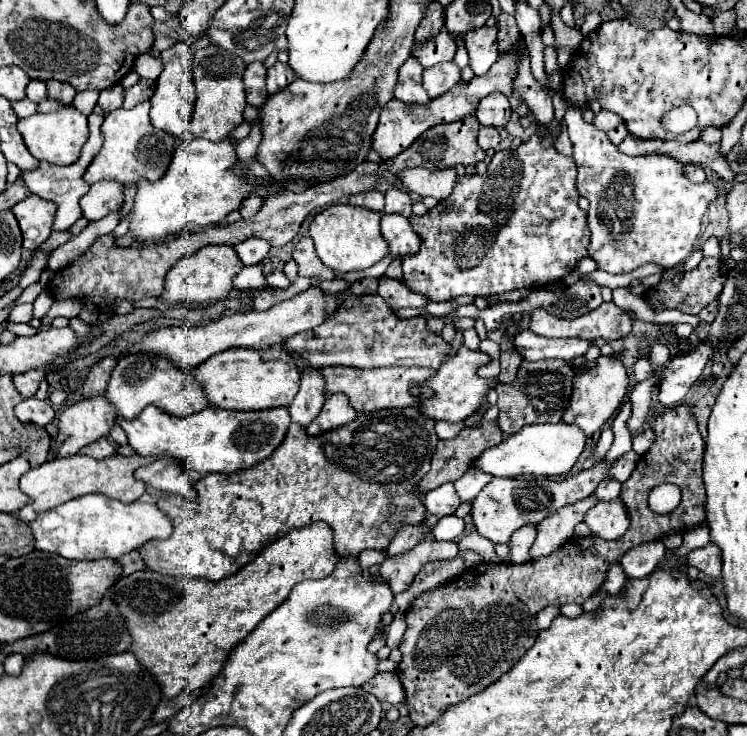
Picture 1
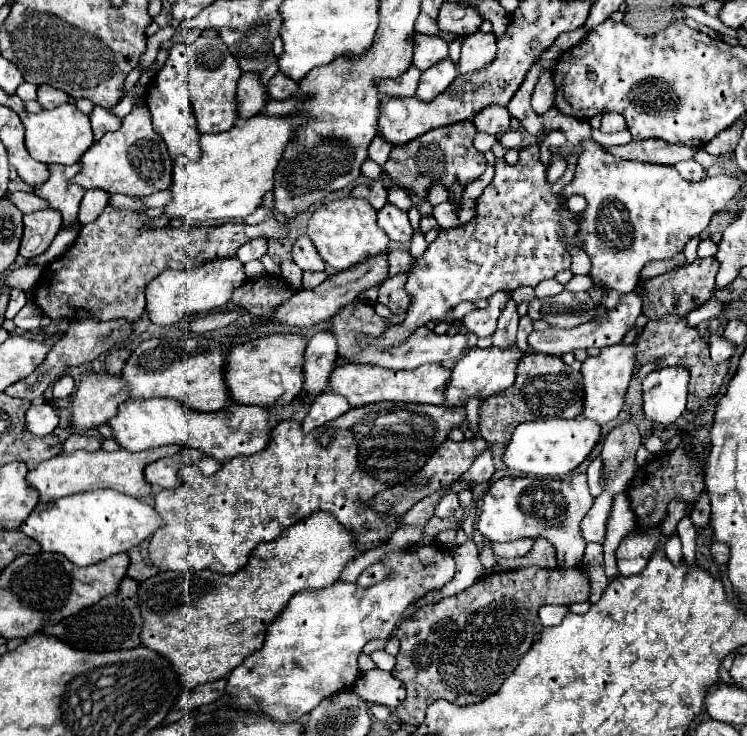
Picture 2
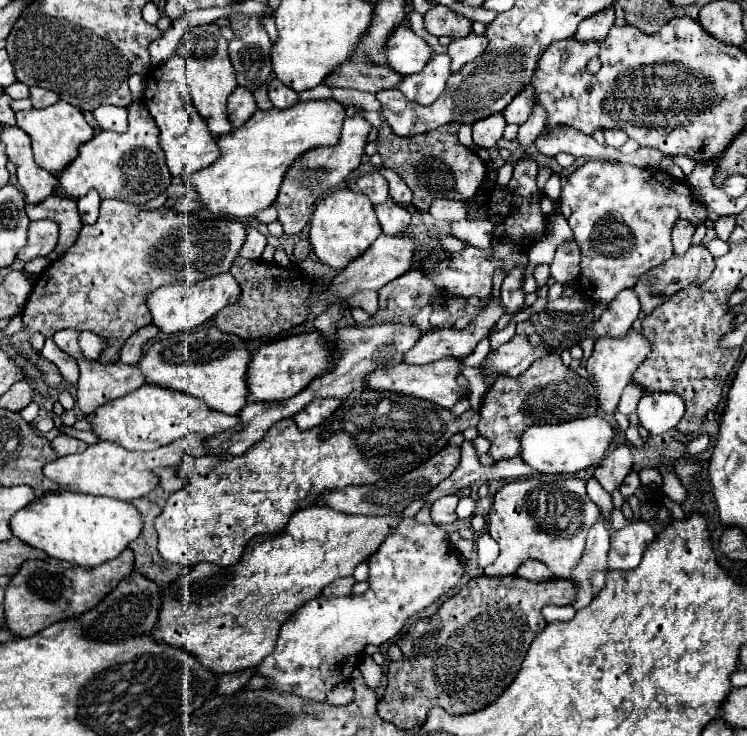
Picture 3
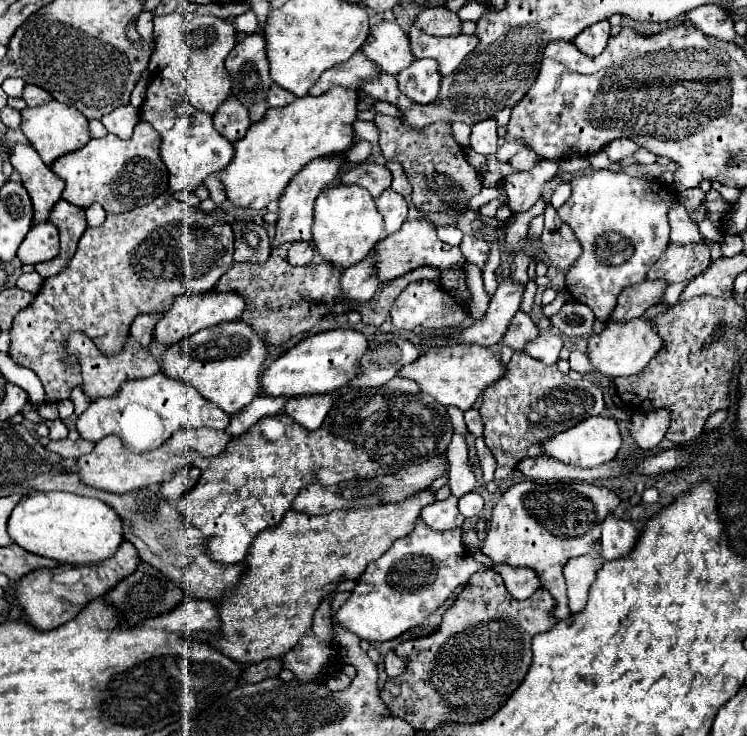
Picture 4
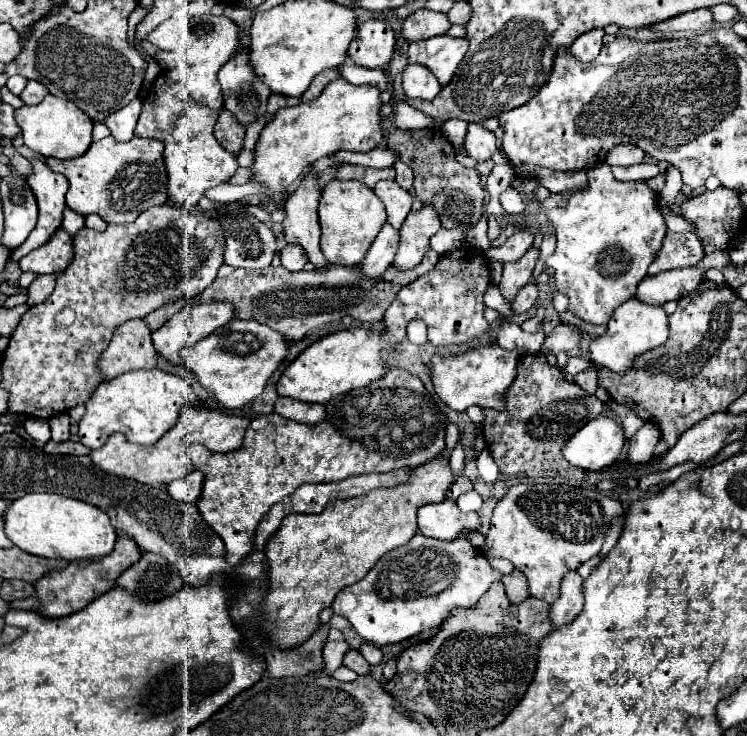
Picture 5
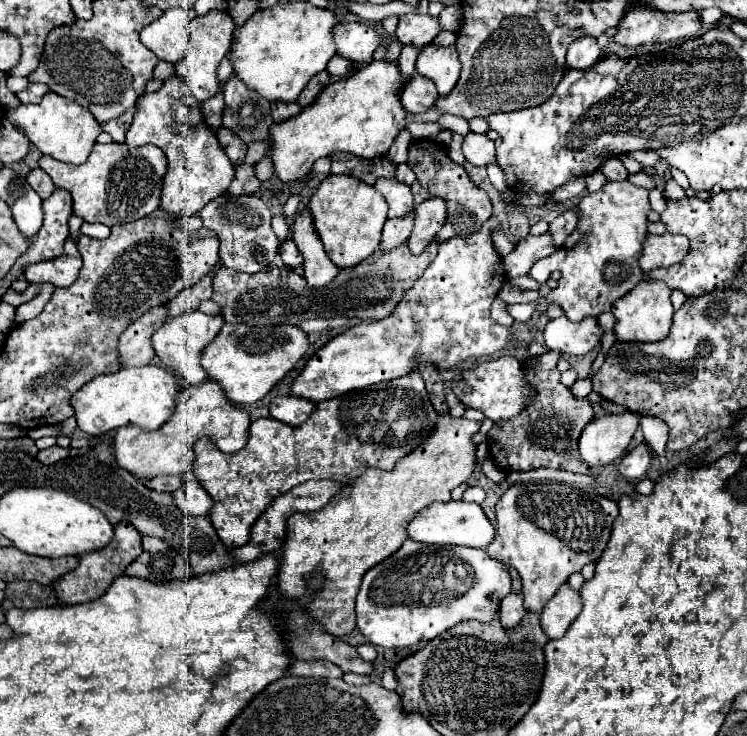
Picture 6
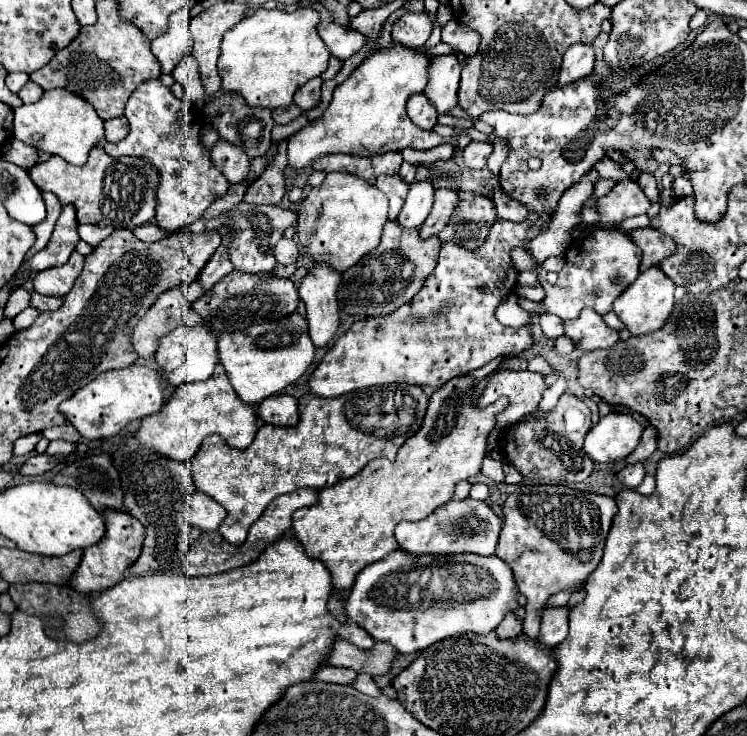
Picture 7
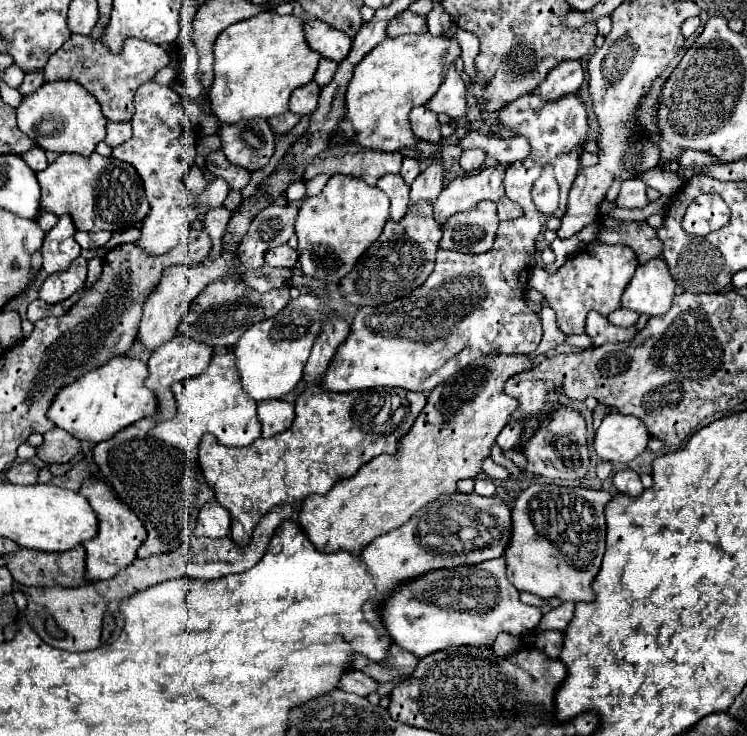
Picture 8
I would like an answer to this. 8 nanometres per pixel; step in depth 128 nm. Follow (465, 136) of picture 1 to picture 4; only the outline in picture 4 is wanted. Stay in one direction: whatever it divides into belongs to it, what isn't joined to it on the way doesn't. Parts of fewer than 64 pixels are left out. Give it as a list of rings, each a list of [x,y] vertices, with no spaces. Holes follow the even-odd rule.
[[[378,114],[374,124],[380,132],[380,150],[386,160],[400,162],[408,182],[412,184],[412,202],[414,206],[428,212],[462,212],[472,196],[482,190],[482,176],[478,170],[466,160],[462,148],[456,144],[452,136],[452,126],[448,122],[430,124],[430,128],[412,130],[404,122]]]

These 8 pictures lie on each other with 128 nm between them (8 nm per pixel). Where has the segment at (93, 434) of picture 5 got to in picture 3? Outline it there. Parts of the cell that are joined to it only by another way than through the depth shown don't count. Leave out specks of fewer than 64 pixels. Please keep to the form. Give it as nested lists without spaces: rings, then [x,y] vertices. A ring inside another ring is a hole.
[[[144,384],[136,392],[130,392],[124,398],[116,398],[104,404],[104,408],[98,408],[94,416],[88,416],[88,418],[92,420],[94,424],[92,430],[100,440],[120,444],[126,450],[156,450],[190,432],[210,438],[242,424],[240,416],[228,416],[216,410],[210,410],[200,398],[192,398],[184,392],[148,386],[148,384]]]

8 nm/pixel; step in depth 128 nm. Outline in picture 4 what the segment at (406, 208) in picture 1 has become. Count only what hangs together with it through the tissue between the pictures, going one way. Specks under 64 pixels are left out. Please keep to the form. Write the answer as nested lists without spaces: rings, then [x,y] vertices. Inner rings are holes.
[[[386,162],[386,168],[392,172],[392,186],[390,186],[390,188],[392,188],[394,192],[402,194],[404,198],[410,198],[412,188],[410,188],[410,184],[408,184],[408,178],[404,176],[402,166],[396,164],[396,162]]]

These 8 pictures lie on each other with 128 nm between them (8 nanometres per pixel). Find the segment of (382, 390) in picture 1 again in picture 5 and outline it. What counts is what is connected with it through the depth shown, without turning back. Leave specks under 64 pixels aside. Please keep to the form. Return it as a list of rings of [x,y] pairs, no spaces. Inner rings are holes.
[[[528,282],[528,284],[520,290],[516,302],[512,302],[512,310],[514,310],[516,314],[524,314],[526,310],[530,310],[530,308],[534,306],[536,298],[538,298],[538,288],[536,288],[534,282]],[[478,344],[468,348],[464,354],[456,356],[432,356],[430,360],[430,378],[434,384],[436,396],[456,412],[466,412],[468,406],[476,404],[480,408],[504,408],[502,394],[512,384],[516,376],[516,360],[520,358],[518,350],[504,350],[496,344]]]

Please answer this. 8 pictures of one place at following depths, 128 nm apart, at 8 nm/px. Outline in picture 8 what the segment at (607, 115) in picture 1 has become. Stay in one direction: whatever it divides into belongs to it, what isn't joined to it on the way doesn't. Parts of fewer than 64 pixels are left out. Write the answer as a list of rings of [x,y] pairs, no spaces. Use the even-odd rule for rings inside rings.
[[[682,150],[682,154],[678,156],[678,164],[680,166],[692,166],[692,164],[718,164],[718,160],[712,160],[708,154],[704,152],[696,152],[696,150]]]

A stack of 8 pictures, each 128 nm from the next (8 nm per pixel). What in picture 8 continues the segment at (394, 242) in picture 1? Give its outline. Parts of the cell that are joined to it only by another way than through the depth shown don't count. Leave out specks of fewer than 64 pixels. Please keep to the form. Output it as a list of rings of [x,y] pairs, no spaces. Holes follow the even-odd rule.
[[[384,174],[378,184],[376,184],[382,192],[388,194],[392,206],[390,206],[390,218],[392,220],[402,220],[402,216],[408,210],[408,192],[410,186],[402,180],[402,176],[398,174]]]

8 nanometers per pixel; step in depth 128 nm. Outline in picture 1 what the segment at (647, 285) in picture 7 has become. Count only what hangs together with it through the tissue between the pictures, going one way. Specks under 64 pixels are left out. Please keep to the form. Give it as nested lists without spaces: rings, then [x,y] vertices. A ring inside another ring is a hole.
[[[600,356],[596,366],[584,368],[578,376],[574,376],[574,388],[566,410],[562,412],[564,424],[576,424],[586,436],[594,434],[604,426],[604,422],[620,408],[628,390],[628,374],[626,368],[616,356]]]

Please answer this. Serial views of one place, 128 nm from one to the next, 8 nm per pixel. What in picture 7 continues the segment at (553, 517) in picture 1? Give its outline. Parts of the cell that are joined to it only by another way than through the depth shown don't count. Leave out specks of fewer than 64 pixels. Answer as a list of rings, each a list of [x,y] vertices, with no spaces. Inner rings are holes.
[[[508,612],[500,622],[500,626],[496,628],[496,634],[500,638],[516,638],[520,632],[522,632],[522,620],[514,612]]]

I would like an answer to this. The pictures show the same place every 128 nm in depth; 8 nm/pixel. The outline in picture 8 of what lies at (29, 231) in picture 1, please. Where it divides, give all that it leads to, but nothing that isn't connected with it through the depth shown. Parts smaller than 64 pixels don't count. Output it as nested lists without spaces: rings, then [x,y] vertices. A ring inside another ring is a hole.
[[[78,256],[78,260],[74,260],[66,272],[46,276],[46,280],[40,286],[40,298],[48,304],[62,302],[74,292],[82,290],[84,282],[86,282],[86,260]]]

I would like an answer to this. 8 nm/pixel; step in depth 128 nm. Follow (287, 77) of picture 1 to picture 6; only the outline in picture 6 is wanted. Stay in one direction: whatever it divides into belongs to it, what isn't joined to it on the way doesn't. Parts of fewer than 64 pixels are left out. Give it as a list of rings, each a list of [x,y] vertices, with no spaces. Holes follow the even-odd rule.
[[[282,100],[272,102],[272,118],[274,118],[274,122],[282,122],[282,120],[298,114],[300,110],[302,110],[302,106],[298,102],[282,102]]]

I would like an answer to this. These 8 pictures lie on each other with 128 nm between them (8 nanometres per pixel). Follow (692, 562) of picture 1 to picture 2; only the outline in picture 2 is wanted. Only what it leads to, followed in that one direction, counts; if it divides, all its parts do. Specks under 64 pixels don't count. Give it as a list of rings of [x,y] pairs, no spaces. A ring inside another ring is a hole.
[[[712,542],[712,546],[710,546],[710,554],[712,554],[714,562],[718,562],[718,564],[726,564],[728,558],[730,558],[730,550],[728,550],[728,546],[726,546],[726,544],[720,544],[720,542]]]

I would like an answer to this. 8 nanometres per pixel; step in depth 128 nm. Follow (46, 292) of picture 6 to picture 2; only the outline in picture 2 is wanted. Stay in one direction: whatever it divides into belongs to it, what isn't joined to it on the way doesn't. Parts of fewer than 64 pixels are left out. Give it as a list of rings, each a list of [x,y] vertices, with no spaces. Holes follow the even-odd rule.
[[[8,192],[6,198],[12,204],[16,204],[16,208],[22,212],[34,212],[34,210],[42,210],[48,206],[48,202],[38,198],[34,192]]]

